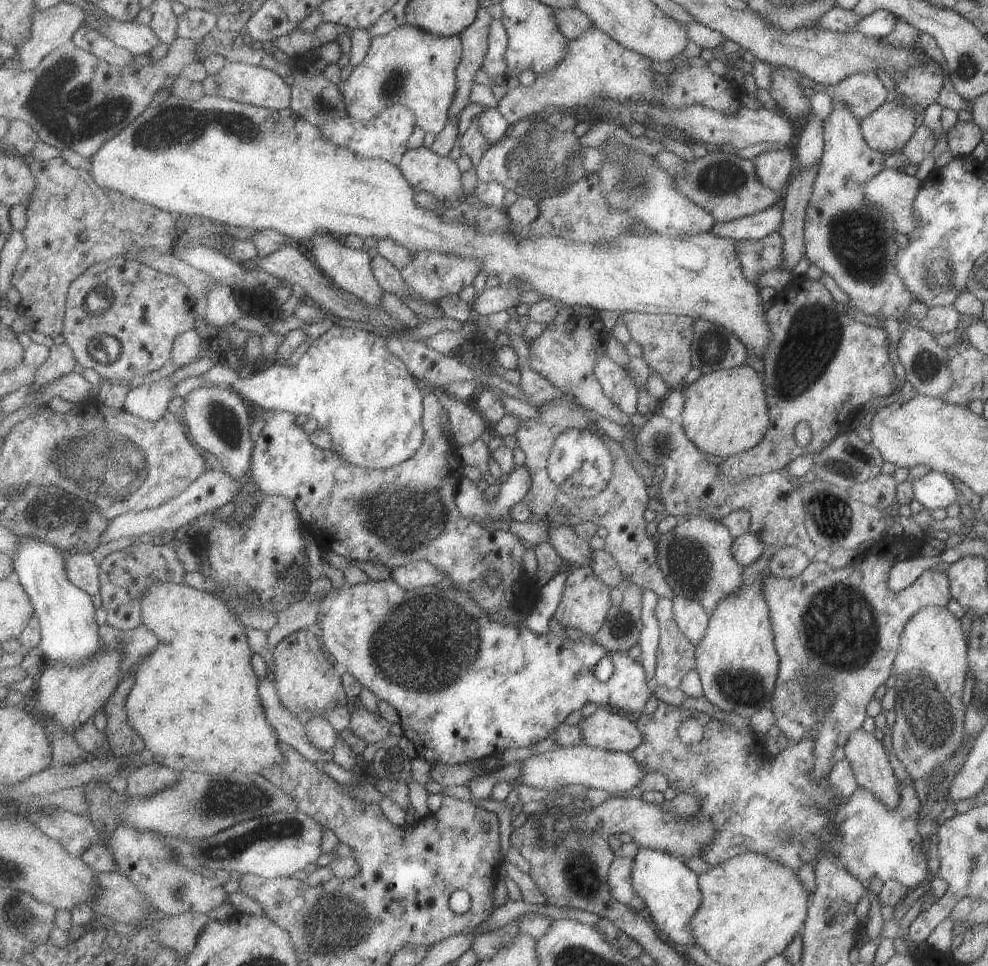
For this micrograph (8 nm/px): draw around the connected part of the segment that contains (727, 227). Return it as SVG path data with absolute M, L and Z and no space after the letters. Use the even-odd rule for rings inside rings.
M779 201L753 216L726 222L716 221L710 233L733 241L761 239L771 232L779 231L782 222L781 214L783 209Z

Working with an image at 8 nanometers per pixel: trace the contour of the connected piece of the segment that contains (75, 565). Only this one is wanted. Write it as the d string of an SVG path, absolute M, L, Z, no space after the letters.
M75 553L67 558L67 574L71 581L92 596L101 595L102 567L99 561L87 553Z

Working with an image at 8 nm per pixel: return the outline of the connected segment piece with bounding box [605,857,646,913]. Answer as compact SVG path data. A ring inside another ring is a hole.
M614 857L611 860L605 882L607 882L609 894L617 902L638 913L646 907L645 902L633 890L631 870L633 870L633 860L631 857Z

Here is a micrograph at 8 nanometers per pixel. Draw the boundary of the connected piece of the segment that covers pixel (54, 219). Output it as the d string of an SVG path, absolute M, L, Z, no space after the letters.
M56 157L47 162L33 162L30 164L31 172L33 172L33 176L37 181L37 190L33 192L33 200L29 202L27 206L27 223L22 231L23 238L26 241L26 248L21 254L17 265L15 266L14 273L11 276L10 282L12 286L15 286L22 294L24 301L22 302L22 307L20 307L25 319L29 322L29 325L38 332L41 332L43 335L47 337L54 336L63 336L63 328L66 312L68 311L68 295L69 288L71 288L71 284L75 282L81 274L85 274L87 272L87 268L92 268L95 264L99 264L99 262L110 260L111 258L122 256L127 257L129 252L141 252L143 248L155 248L155 250L159 250L159 252L163 252L163 254L169 254L173 251L173 247L175 245L175 234L177 234L177 224L175 224L178 215L171 213L170 211L163 211L157 208L157 206L153 206L151 204L147 204L145 202L139 201L138 199L129 198L125 194L121 192L101 187L95 181L94 175L91 170L80 170L77 168L73 168L67 160L63 160L61 157Z

